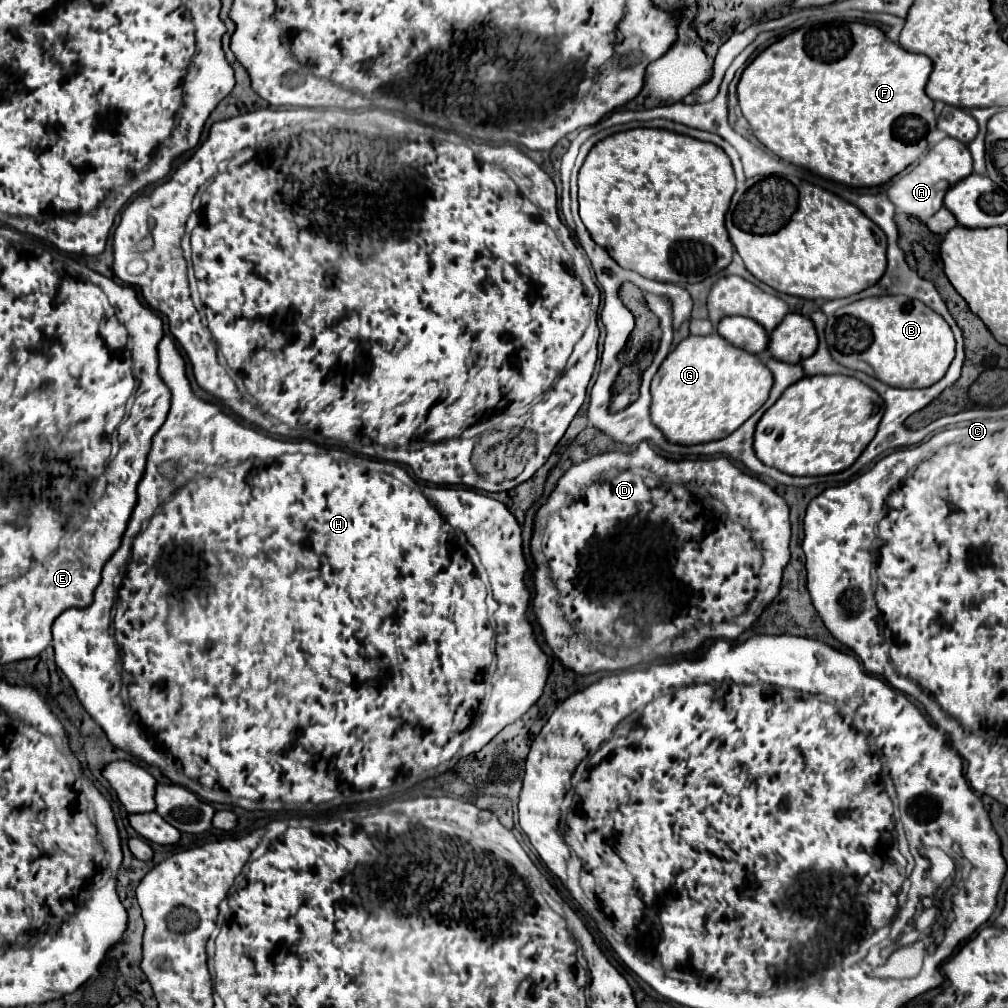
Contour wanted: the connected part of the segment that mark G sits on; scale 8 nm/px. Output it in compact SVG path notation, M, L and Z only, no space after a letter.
M718 334L688 336L668 354L668 358L662 362L662 366L652 378L650 418L652 424L660 428L666 440L672 444L692 446L692 444L714 442L738 430L768 400L770 388L772 388L770 370L766 368L764 360L758 358L756 354L732 346Z

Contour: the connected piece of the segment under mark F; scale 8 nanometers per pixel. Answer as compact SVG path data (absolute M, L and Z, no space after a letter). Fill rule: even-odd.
M828 22L828 24L816 24L816 26L804 26L800 30L794 30L786 34L784 38L770 44L764 52L760 52L742 72L742 78L738 82L738 102L742 108L744 118L750 124L752 134L778 158L802 166L806 170L812 170L828 180L852 186L852 188L866 188L866 186L880 186L886 184L890 178L894 178L898 172L902 172L908 164L912 164L924 150L926 150L926 136L936 128L936 116L934 116L934 102L926 96L924 86L928 82L928 76L932 72L932 62L928 56L912 54L900 48L900 44L886 38L886 34L872 26L862 22Z

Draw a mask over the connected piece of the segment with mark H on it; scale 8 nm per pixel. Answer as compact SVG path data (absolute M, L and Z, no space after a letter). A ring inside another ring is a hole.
M165 334L157 349L160 354L160 376L172 390L172 408L164 426L152 440L145 472L138 484L138 504L132 516L138 520L150 520L150 526L134 539L132 558L126 567L128 574L124 574L122 588L118 590L118 612L114 616L114 624L110 608L114 606L116 590L112 590L112 594L96 594L95 590L92 606L84 610L70 608L52 624L56 664L74 686L76 696L86 712L106 732L108 740L126 752L132 750L130 744L140 742L138 738L146 740L146 748L156 754L160 766L166 768L168 764L168 768L176 768L170 780L174 784L186 786L208 802L240 804L236 802L238 798L250 798L254 802L280 800L284 802L286 810L298 809L306 802L320 804L330 800L334 800L335 807L352 806L362 801L386 798L390 793L406 791L418 782L450 770L460 758L480 750L480 746L488 744L494 734L516 722L532 704L536 704L548 678L548 656L540 648L534 636L534 626L526 616L530 604L530 590L526 586L528 564L522 552L522 528L514 514L502 502L478 494L476 490L438 486L420 488L416 482L404 482L404 476L398 476L394 470L384 470L382 466L374 470L368 468L364 460L360 464L352 462L348 460L349 454L342 451L326 449L308 440L274 439L256 432L254 428L238 424L216 404L204 402L192 392L186 378L184 358L170 336ZM460 532L464 532L466 542L476 548L482 564L486 566L492 594L498 602L494 628L498 658L496 670L490 679L492 690L486 706L486 672L492 662L492 626L488 622L484 604L484 584L464 552Z

